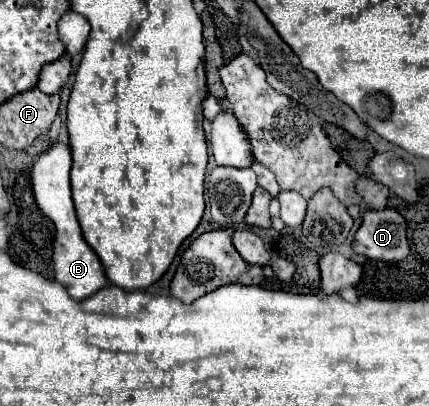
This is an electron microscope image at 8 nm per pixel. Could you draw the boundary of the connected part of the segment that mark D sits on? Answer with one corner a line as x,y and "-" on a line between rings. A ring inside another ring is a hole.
393,208
367,210
363,214
363,224
353,238
353,252
363,254
369,260
403,260
409,256
405,228
403,216

